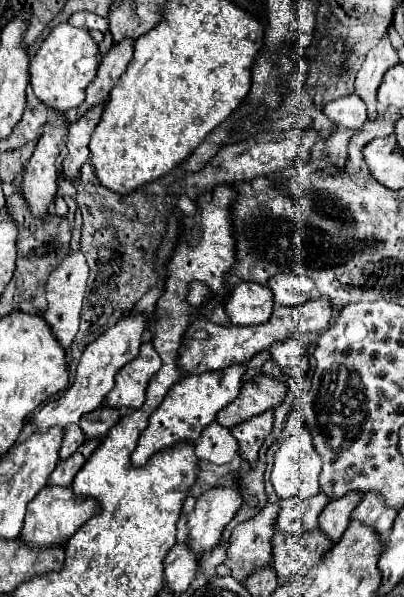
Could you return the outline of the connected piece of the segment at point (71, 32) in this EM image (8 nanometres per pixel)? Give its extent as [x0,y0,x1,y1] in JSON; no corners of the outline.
[31,23,99,111]

